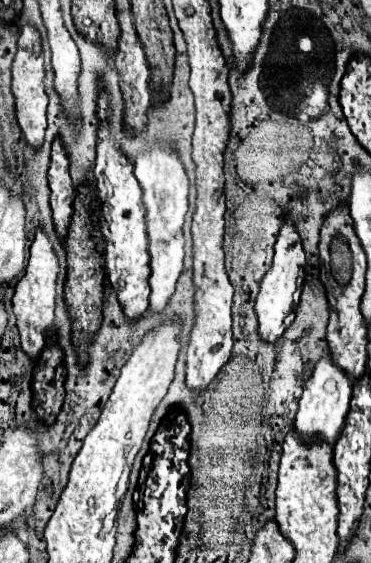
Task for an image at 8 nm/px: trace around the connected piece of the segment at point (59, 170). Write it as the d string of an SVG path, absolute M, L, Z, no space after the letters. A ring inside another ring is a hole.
M55 137L53 147L51 147L49 187L51 187L51 209L53 209L55 229L59 237L63 239L71 221L71 213L73 213L75 189L69 177L69 155L61 137Z

